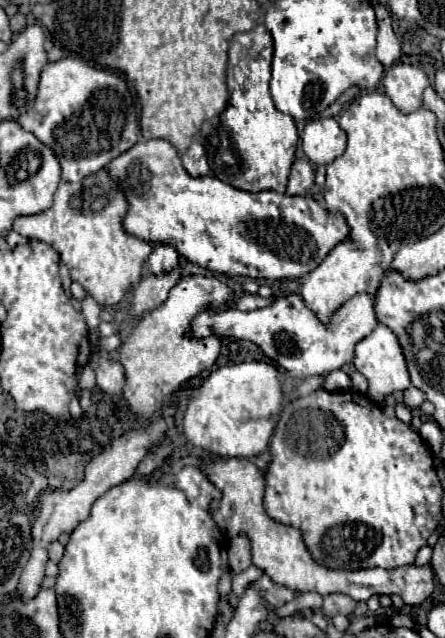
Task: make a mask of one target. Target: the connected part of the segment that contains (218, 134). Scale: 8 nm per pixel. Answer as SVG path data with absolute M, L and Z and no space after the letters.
M257 25L251 31L235 33L229 45L227 109L203 123L201 135L213 175L235 189L259 193L277 191L285 193L289 169L295 161L299 133L295 121L273 105L269 93L273 59L273 39L265 25Z

